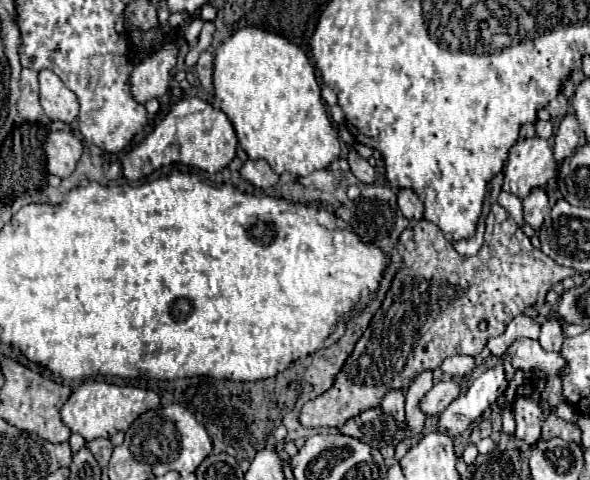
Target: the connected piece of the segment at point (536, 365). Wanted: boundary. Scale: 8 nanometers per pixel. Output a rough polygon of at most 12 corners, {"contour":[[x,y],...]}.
{"contour":[[532,339],[514,341],[512,365],[538,377],[560,375],[566,359]]}

